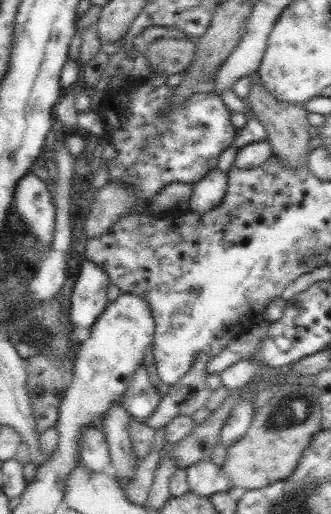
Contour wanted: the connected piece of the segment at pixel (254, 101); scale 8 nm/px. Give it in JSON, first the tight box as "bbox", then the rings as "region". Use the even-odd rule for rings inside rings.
{"bbox":[248,71,312,168],"region":[[[256,71],[252,80],[252,87],[248,104],[255,116],[260,120],[262,126],[267,130],[267,141],[270,142],[272,154],[284,160],[284,165],[298,168],[304,162],[308,161],[310,149],[312,146],[310,135],[310,123],[308,121],[308,112],[300,104],[292,104],[284,100],[278,100],[262,82]]]}

